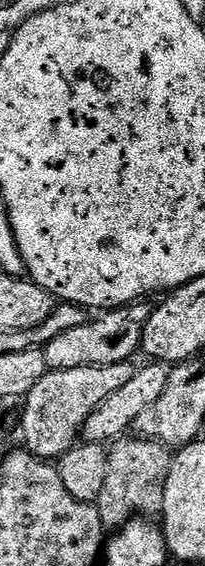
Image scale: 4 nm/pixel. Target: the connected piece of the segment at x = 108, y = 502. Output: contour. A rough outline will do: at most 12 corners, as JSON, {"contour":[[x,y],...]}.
{"contour":[[127,435],[107,449],[104,528],[162,514],[168,446]]}

